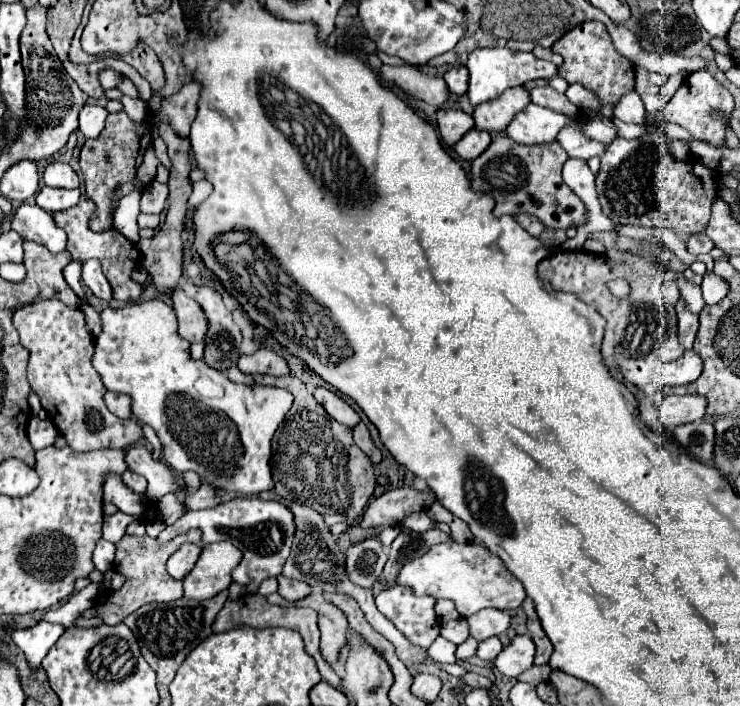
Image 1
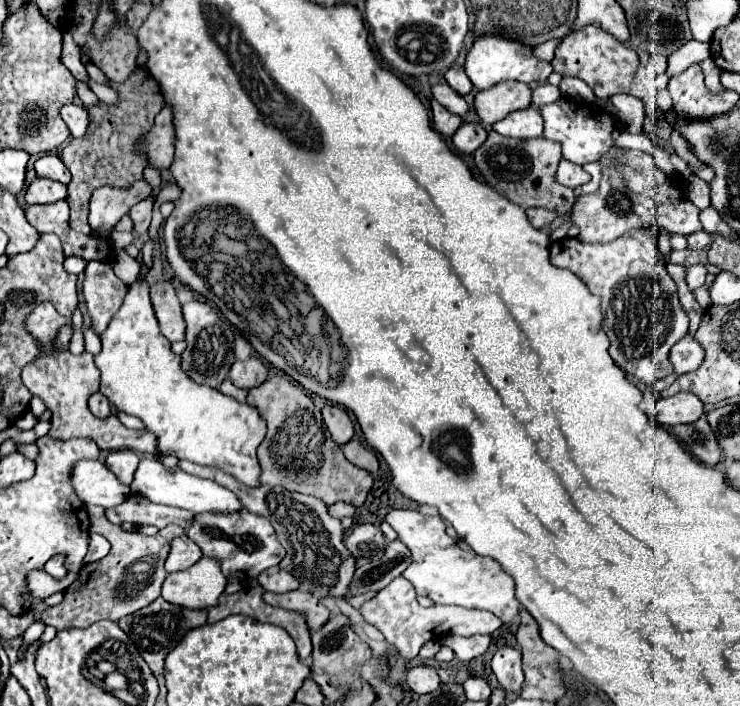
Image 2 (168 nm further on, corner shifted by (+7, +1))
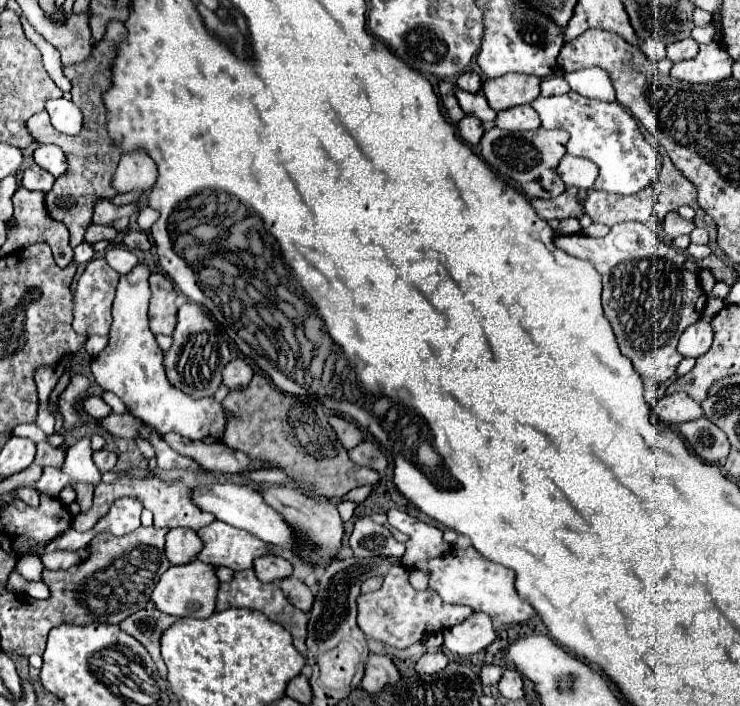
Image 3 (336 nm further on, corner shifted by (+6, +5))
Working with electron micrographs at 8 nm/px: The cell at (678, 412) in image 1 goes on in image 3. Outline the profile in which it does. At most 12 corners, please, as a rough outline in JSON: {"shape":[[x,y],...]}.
{"shape":[[687,393],[659,399],[653,413],[665,425],[701,417]]}

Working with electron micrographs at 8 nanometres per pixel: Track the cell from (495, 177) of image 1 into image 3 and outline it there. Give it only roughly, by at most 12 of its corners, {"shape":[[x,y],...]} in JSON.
{"shape":[[493,127],[481,157],[529,199],[565,191],[569,133]]}

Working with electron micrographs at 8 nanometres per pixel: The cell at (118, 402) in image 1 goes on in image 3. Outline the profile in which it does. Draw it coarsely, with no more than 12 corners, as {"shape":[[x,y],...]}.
{"shape":[[83,397],[81,409],[93,419],[111,413],[101,397]]}

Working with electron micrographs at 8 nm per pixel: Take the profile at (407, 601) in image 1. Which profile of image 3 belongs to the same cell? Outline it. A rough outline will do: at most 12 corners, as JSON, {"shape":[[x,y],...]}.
{"shape":[[391,567],[381,589],[361,593],[367,637],[407,649],[473,613],[415,591]]}

